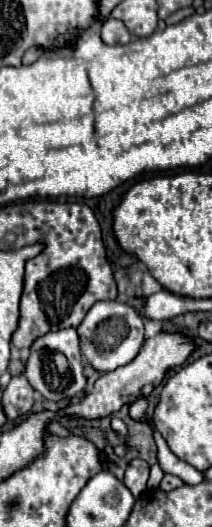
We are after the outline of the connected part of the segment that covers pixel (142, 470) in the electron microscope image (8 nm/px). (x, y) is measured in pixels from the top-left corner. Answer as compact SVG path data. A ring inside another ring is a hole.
M133 459L125 469L125 479L123 479L125 487L139 497L147 489L147 479L149 479L149 465L143 459Z

